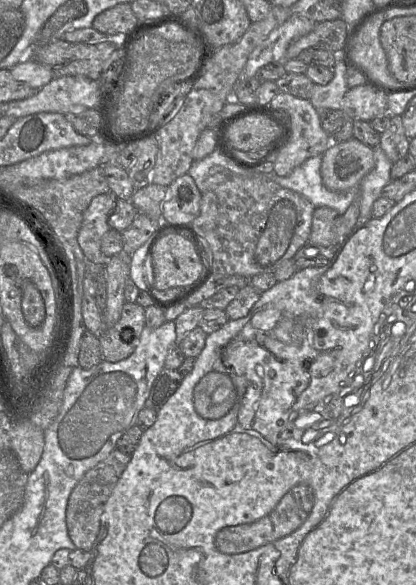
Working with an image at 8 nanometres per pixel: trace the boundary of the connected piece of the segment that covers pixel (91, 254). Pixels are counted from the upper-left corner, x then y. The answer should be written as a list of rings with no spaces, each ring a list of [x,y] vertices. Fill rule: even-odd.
[[[111,191],[97,195],[83,212],[77,240],[84,256],[93,263],[105,264],[109,259],[101,252],[101,239],[110,229],[108,217],[115,207],[116,200]]]

